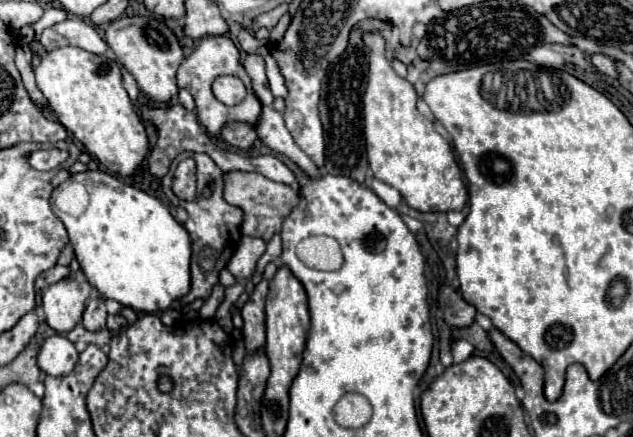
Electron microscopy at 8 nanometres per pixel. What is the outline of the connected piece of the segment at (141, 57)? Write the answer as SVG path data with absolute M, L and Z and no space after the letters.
M119 17L109 23L105 33L107 45L117 55L119 63L135 77L139 89L153 101L153 103L169 103L179 87L175 83L177 67L183 61L183 49L175 37L175 33L155 17Z

